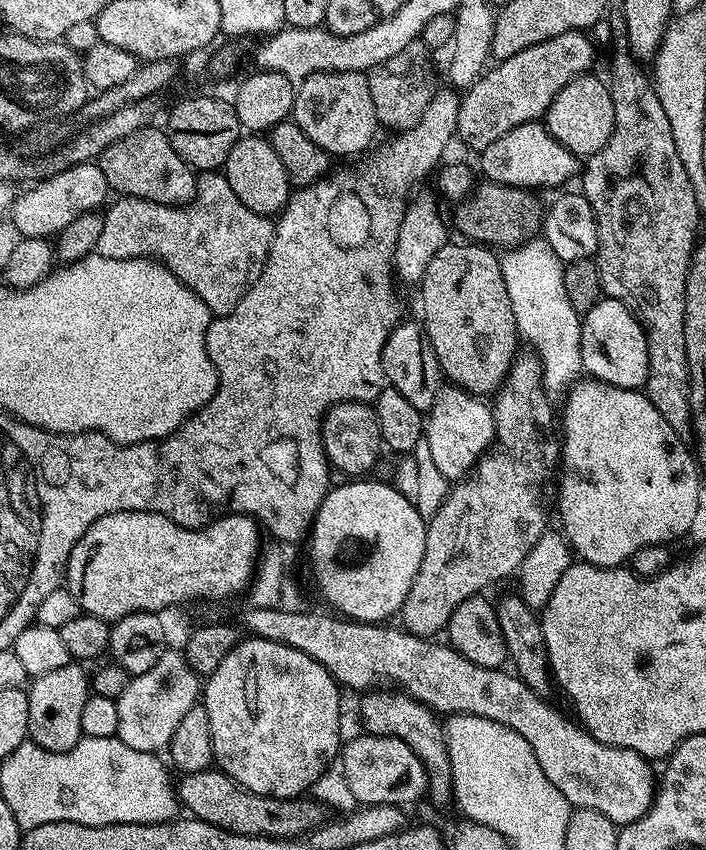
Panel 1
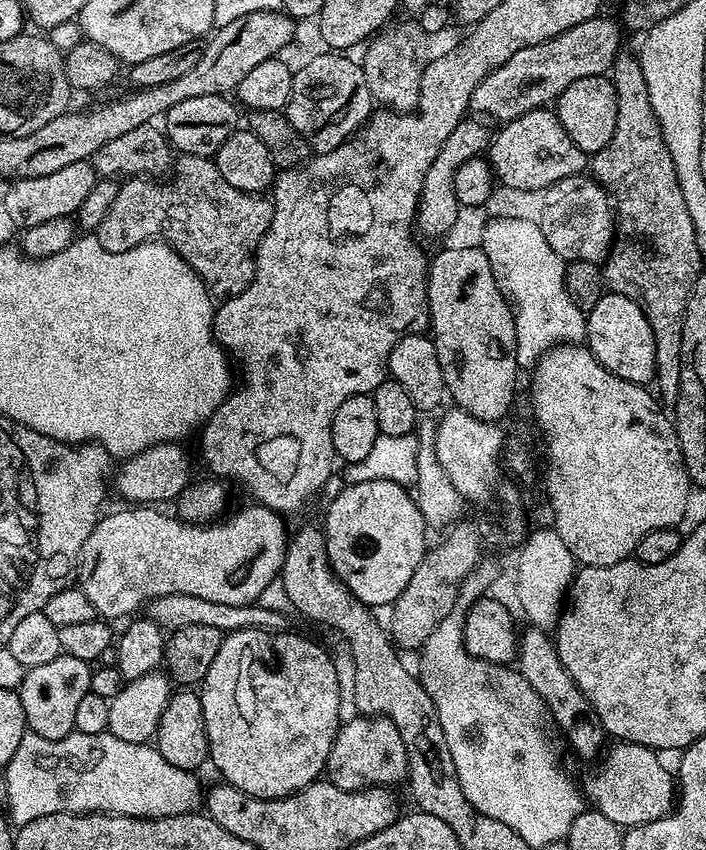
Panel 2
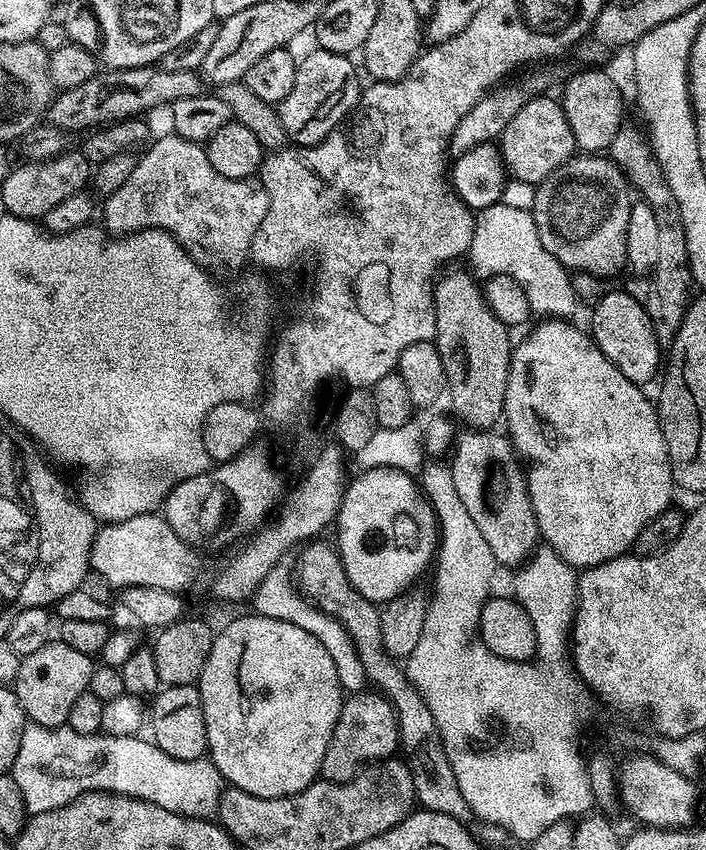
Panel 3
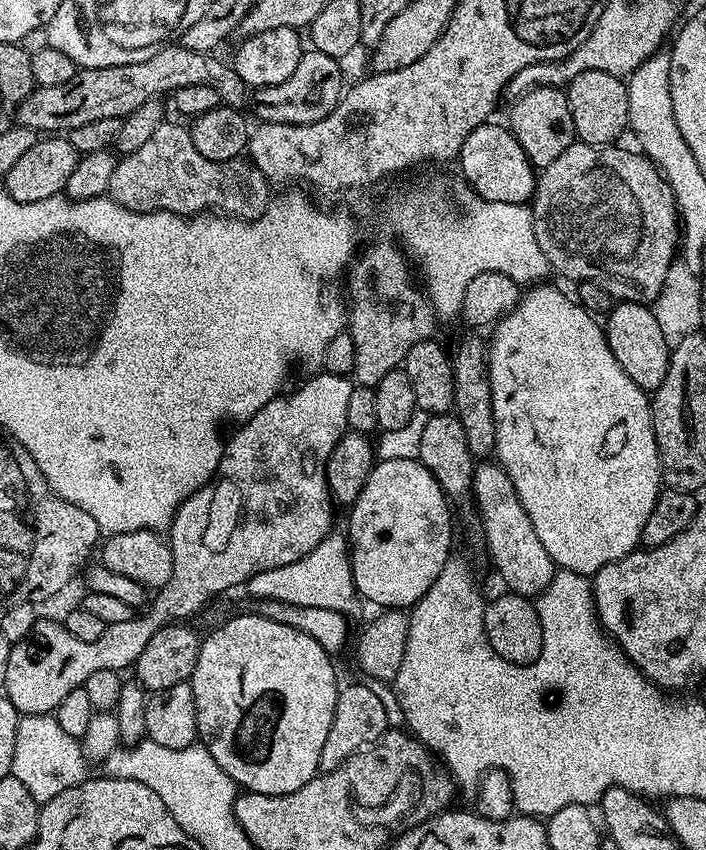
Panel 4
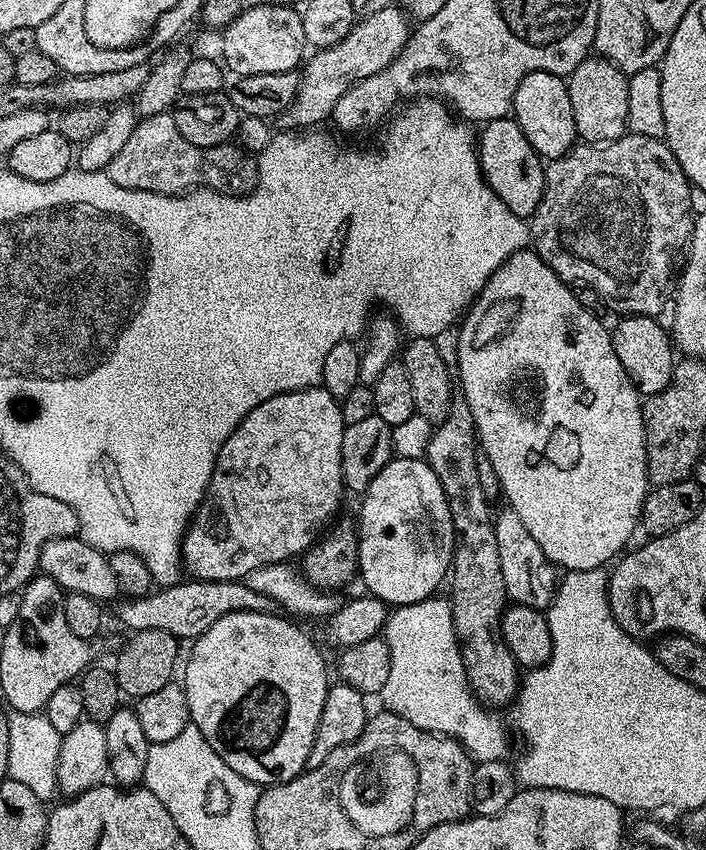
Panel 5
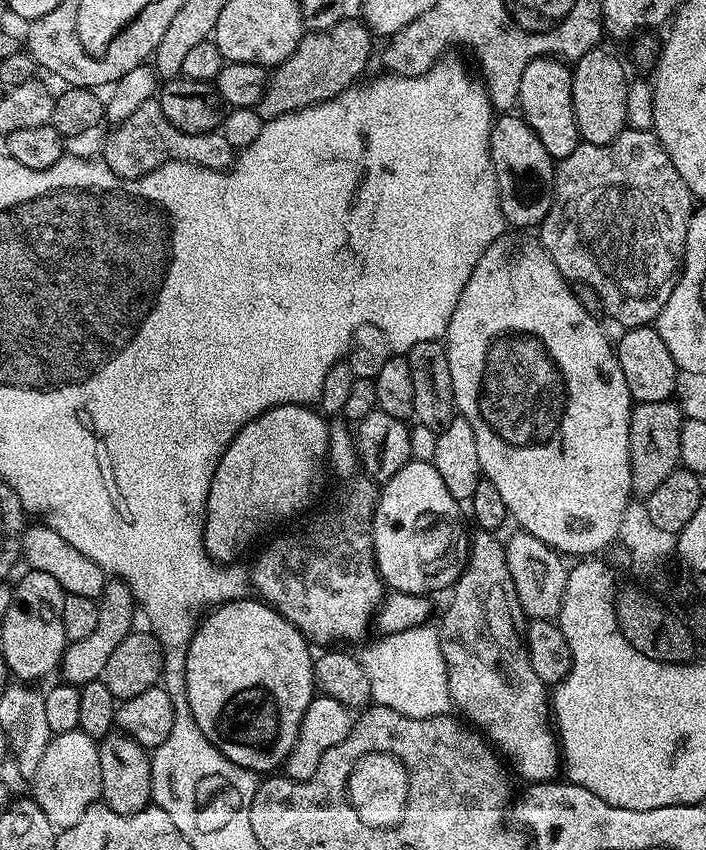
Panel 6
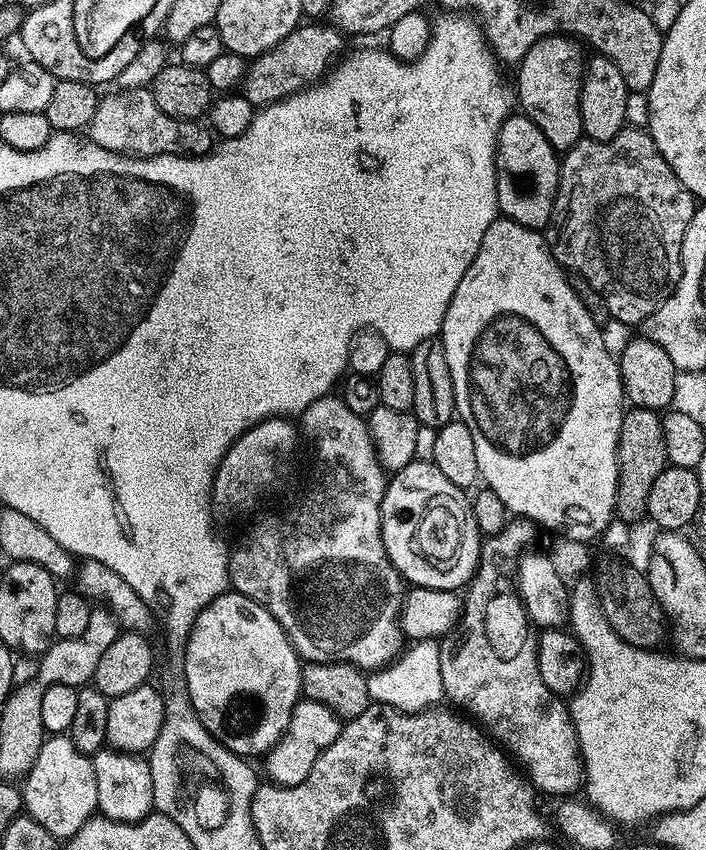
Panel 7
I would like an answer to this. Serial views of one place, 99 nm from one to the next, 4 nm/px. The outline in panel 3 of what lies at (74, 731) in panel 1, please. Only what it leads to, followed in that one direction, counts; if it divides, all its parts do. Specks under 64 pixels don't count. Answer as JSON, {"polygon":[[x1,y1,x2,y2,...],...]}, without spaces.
{"polygon":[[59,638,49,639,42,650,34,650,34,654,23,657,14,681,14,691,25,717,34,724,65,727,78,694,88,691,93,667,93,657,66,646,66,642]]}

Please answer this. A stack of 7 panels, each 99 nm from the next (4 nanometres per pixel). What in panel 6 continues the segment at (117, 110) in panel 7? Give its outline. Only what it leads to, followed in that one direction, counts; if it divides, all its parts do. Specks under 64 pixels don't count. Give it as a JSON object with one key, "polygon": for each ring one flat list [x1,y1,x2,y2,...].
{"polygon":[[156,98,143,102,134,114,115,125,111,131,104,144,102,159,108,163,112,173,121,178,145,176,171,160,227,170,231,168,234,159,233,146,226,142,223,134,219,131,192,134,178,130,168,121,166,114,162,114,162,106]]}

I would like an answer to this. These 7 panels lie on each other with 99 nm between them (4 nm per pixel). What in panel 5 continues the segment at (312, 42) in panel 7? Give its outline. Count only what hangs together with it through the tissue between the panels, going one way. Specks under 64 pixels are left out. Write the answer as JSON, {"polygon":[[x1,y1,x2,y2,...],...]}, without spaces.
{"polygon":[[400,6,378,10,378,14,357,19,350,34,346,34,342,42,313,51,307,57,299,73,300,85,297,87,296,97,284,112,275,117,274,124,277,124,277,129,312,130,323,125,320,123,331,117,334,106,338,106,338,98,342,98,342,94,346,94,350,86,362,82,362,78,370,78,386,70,386,66,390,66,390,62,398,58,398,54,406,46,409,35,410,20,405,9]]}

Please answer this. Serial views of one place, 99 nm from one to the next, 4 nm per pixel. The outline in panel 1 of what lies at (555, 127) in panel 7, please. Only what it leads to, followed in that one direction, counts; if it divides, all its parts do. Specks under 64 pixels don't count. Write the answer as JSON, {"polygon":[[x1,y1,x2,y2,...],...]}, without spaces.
{"polygon":[[544,122,514,126,514,130,502,134,498,142,490,142,490,146,486,146,486,150,479,153,478,160,481,170,488,175,485,177,491,183,529,190,556,188,578,172,578,157,566,150,566,146,562,146,562,142,554,138,554,134,550,134,547,123]]}

